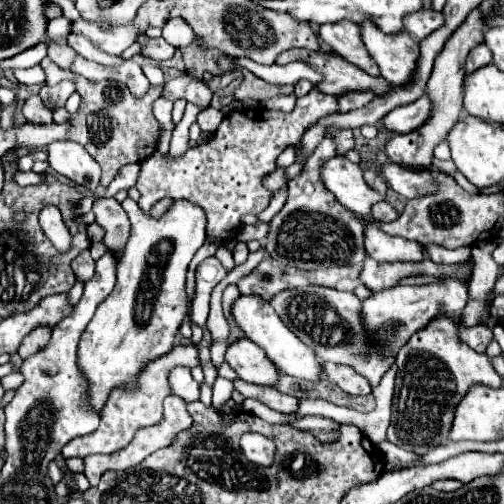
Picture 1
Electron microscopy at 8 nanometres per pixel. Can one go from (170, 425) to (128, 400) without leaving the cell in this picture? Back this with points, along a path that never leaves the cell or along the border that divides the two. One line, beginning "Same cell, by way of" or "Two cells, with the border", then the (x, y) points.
Two cells, with the border (110, 453), (116, 453), (116, 451), (121, 451), (124, 447), (127, 447), (138, 429), (159, 423), (163, 417), (164, 399), (171, 394)

